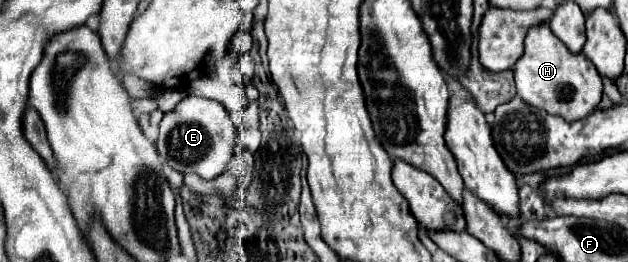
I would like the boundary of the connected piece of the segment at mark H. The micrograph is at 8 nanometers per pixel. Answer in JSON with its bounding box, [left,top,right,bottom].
[513,24,603,122]

